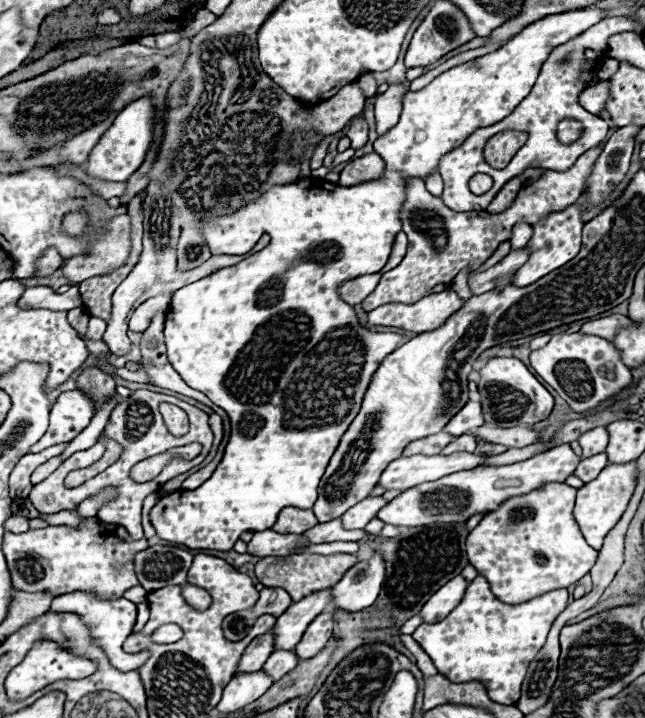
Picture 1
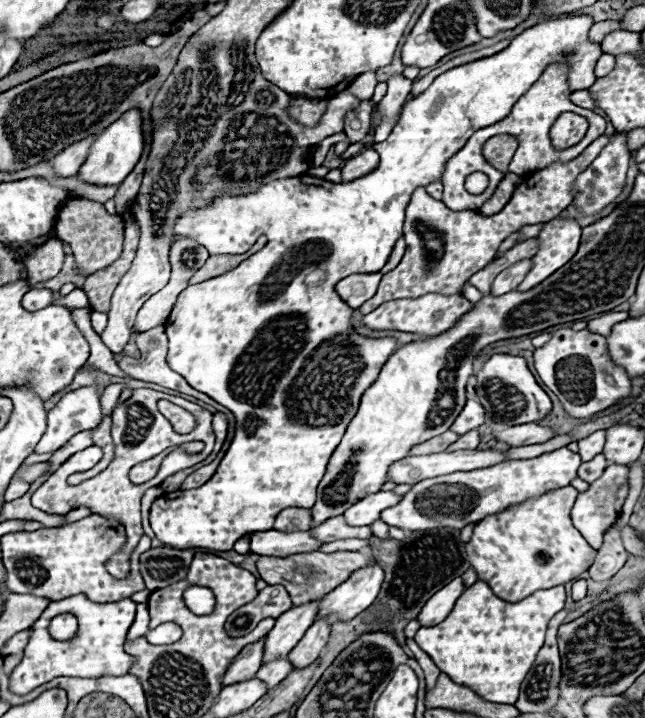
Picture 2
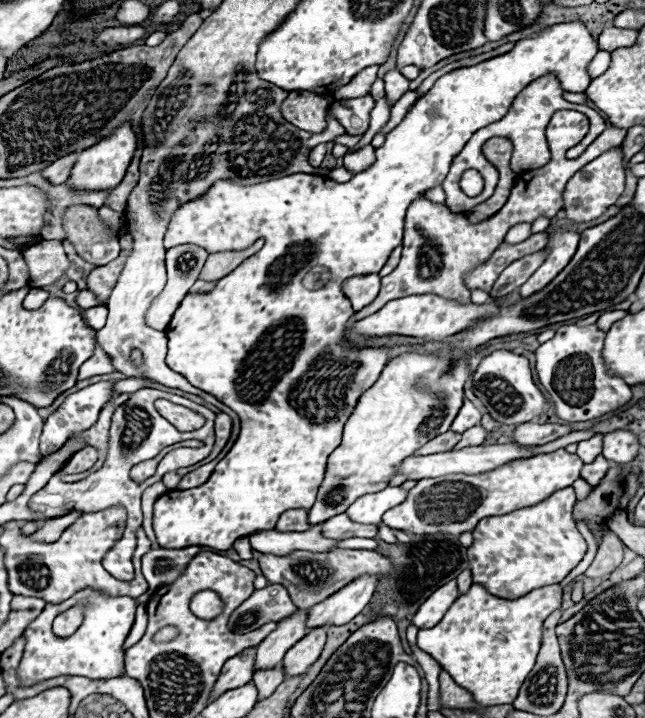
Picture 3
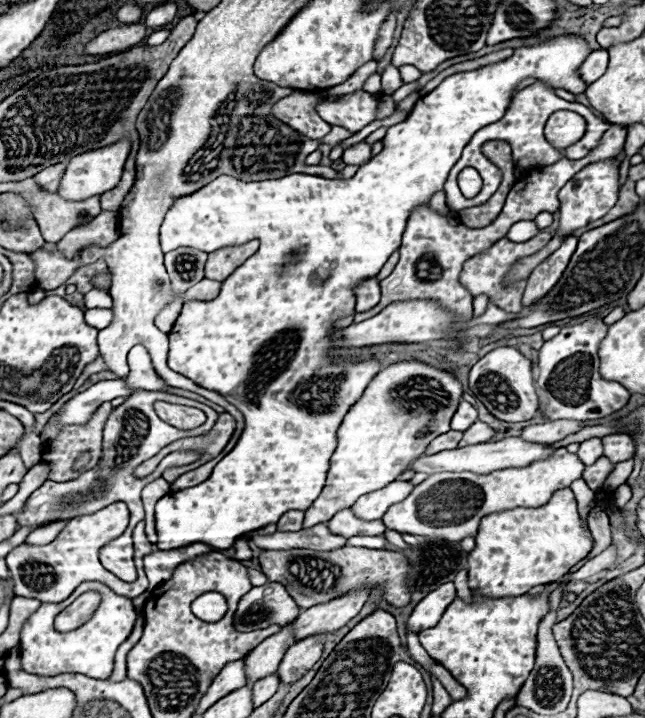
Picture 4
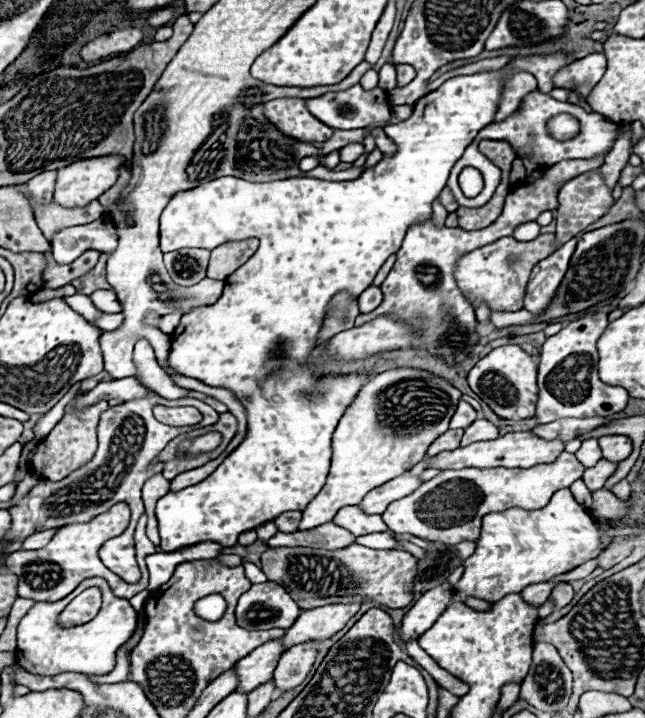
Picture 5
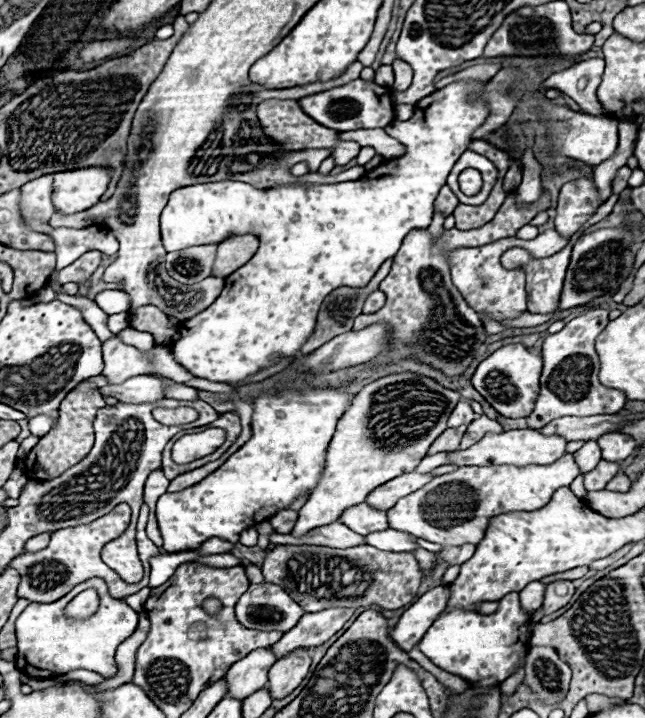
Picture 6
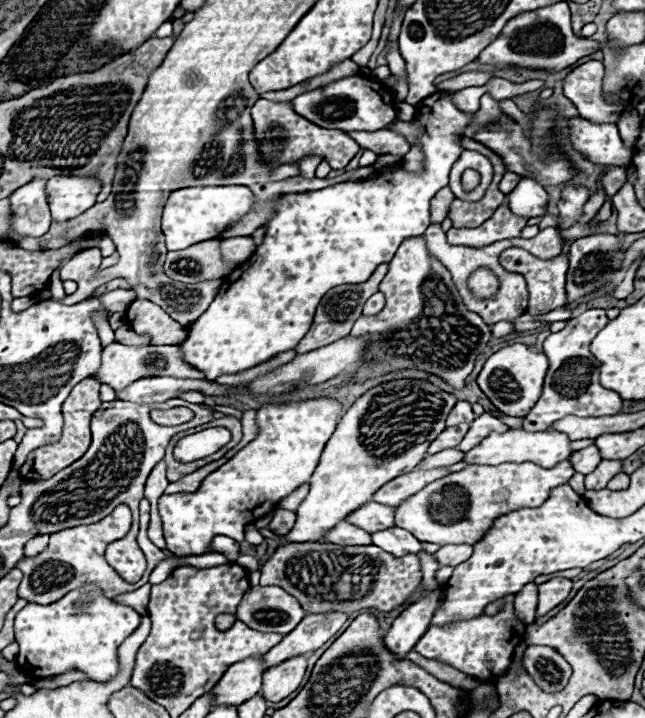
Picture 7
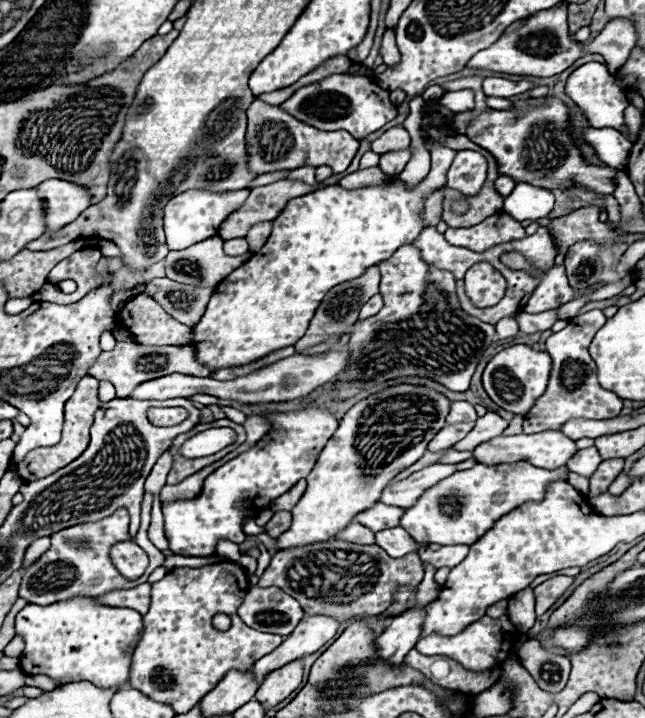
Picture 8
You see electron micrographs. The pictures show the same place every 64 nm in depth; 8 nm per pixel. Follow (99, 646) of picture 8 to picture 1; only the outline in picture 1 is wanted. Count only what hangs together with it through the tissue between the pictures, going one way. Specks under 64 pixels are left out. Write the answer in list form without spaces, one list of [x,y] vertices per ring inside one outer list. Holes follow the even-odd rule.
[[[72,592],[72,594],[66,594],[66,596],[58,596],[52,600],[52,606],[50,606],[52,612],[76,612],[80,616],[80,620],[88,626],[90,630],[90,636],[92,636],[92,642],[96,646],[102,646],[104,654],[108,656],[110,664],[120,670],[120,672],[128,672],[128,670],[138,670],[146,658],[148,658],[148,652],[140,652],[140,654],[126,654],[122,650],[122,644],[124,640],[130,636],[132,632],[132,626],[136,622],[136,604],[126,600],[126,598],[120,598],[120,600],[94,600],[92,594],[88,592]],[[40,638],[32,644],[32,648],[28,650],[26,658],[8,674],[4,686],[6,686],[6,694],[10,700],[24,700],[28,698],[32,692],[36,690],[42,690],[44,686],[56,682],[56,680],[80,680],[80,678],[88,678],[96,672],[98,664],[94,660],[88,660],[84,656],[74,656],[70,654],[66,648],[58,646],[56,642],[52,640],[46,640],[46,638]]]

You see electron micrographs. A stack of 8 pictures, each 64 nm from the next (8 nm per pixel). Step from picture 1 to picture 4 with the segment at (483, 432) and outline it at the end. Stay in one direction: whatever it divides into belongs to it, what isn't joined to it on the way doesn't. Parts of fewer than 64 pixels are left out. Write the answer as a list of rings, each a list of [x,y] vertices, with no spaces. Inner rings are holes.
[[[554,420],[554,422],[544,422],[544,424],[532,424],[522,430],[524,440],[540,442],[540,444],[554,444],[558,440],[564,440],[566,436],[578,432],[584,428],[584,422],[578,420]]]

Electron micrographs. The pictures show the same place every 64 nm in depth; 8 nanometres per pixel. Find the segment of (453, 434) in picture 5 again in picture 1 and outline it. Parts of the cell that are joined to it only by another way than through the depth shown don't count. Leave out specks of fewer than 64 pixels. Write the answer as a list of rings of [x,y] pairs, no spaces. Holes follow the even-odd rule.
[[[438,432],[434,436],[426,436],[422,440],[414,440],[408,444],[408,448],[404,448],[402,456],[414,454],[414,452],[424,452],[424,454],[440,454],[444,446],[448,446],[454,440],[454,436],[450,436],[448,432]]]

